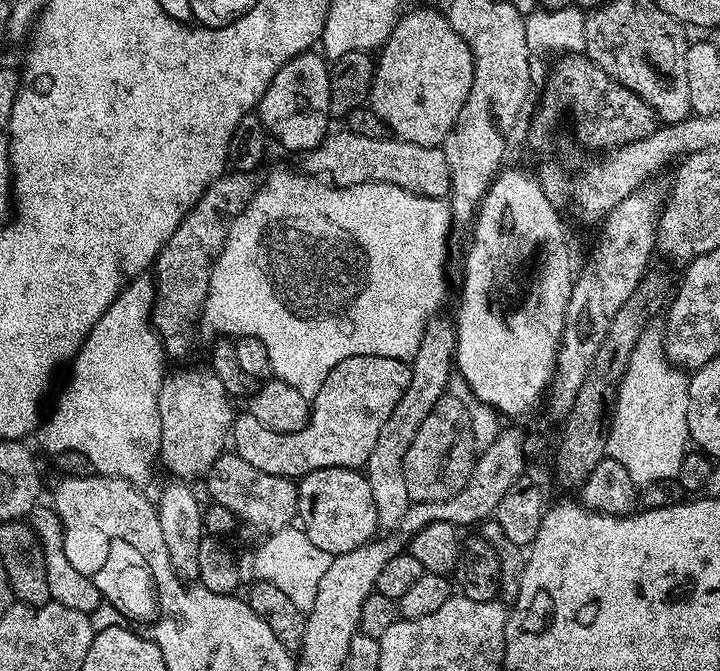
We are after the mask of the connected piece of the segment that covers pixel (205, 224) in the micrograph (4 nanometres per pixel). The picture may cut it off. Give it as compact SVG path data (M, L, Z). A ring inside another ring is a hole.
M235 170L216 179L202 194L202 198L198 198L178 230L170 234L166 246L162 246L156 255L152 327L169 357L186 355L192 344L196 323L201 323L204 303L208 297L212 265L224 248L230 221L243 212L252 200L252 179L249 173Z

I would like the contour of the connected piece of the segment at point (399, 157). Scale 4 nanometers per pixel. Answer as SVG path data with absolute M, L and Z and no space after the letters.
M347 130L329 131L324 143L303 153L303 171L313 178L327 177L337 188L349 188L355 184L393 184L415 196L444 198L452 191L450 162L446 162L443 147L418 146L418 142L406 142L391 135L382 138L362 138Z

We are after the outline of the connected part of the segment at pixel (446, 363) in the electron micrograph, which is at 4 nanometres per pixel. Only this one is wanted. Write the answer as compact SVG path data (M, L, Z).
M430 322L418 348L418 354L410 362L412 373L406 394L394 406L394 414L386 418L386 426L378 430L378 442L374 442L374 454L370 454L366 465L366 475L370 482L370 494L374 494L374 510L378 510L378 522L384 530L399 529L402 518L409 506L406 490L406 450L418 434L418 426L426 422L426 414L434 410L434 402L449 391L454 379L454 357L456 354L456 330L451 323Z

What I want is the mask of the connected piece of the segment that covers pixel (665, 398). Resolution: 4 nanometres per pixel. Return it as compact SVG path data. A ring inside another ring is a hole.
M652 330L643 332L620 382L607 451L607 455L626 466L626 474L638 486L676 478L682 458L690 451L688 381L689 377L665 356L663 339Z

